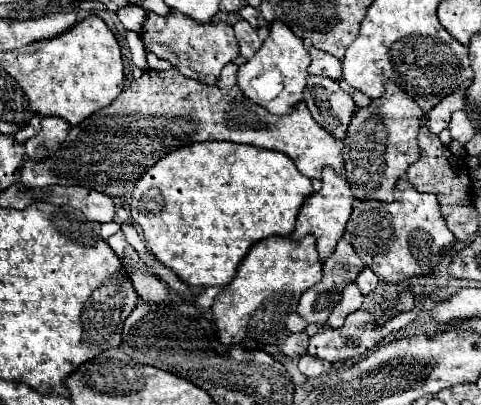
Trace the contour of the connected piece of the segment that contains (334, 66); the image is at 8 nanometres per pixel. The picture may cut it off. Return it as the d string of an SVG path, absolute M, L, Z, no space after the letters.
M309 48L311 54L311 66L307 68L309 74L319 74L319 76L327 76L333 80L341 78L341 60L337 60L335 56L321 52L317 48Z

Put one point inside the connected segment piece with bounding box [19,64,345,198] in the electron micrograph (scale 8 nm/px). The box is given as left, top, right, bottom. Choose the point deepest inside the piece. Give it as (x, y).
(109, 151)

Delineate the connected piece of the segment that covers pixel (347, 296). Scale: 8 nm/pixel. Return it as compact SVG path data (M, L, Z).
M351 282L349 286L345 286L345 290L343 290L343 298L341 298L341 302L333 308L333 312L331 312L329 320L327 320L327 324L333 326L333 328L343 326L345 318L347 318L351 312L359 310L361 304L363 304L363 294L361 294L359 286L357 286L355 282Z

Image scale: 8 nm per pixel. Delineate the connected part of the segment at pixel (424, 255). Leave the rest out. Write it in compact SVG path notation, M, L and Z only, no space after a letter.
M397 180L395 186L395 200L393 202L373 202L373 200L357 200L357 208L353 208L351 218L347 222L347 236L351 246L357 250L357 256L367 264L379 280L383 282L409 282L411 278L429 276L437 268L437 256L445 246L453 246L453 234L447 228L447 222L441 214L441 206L437 196L419 192L407 180Z

